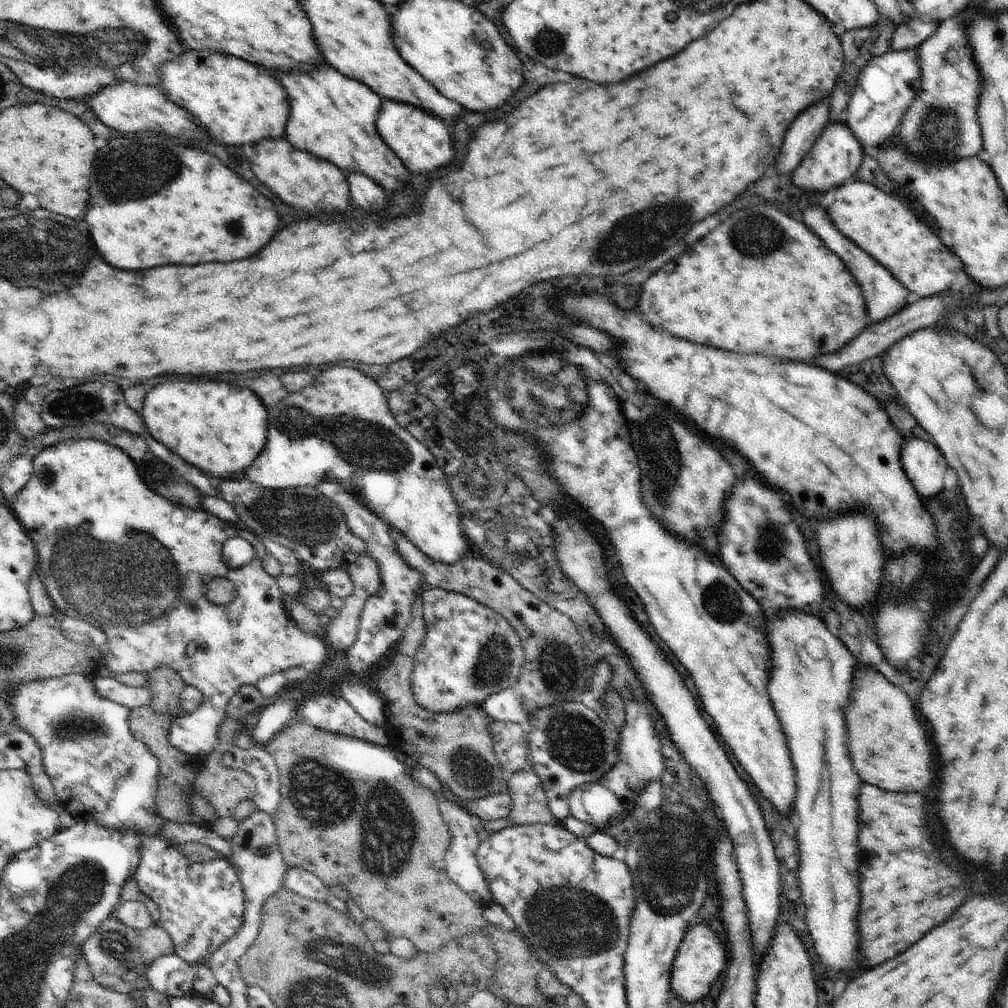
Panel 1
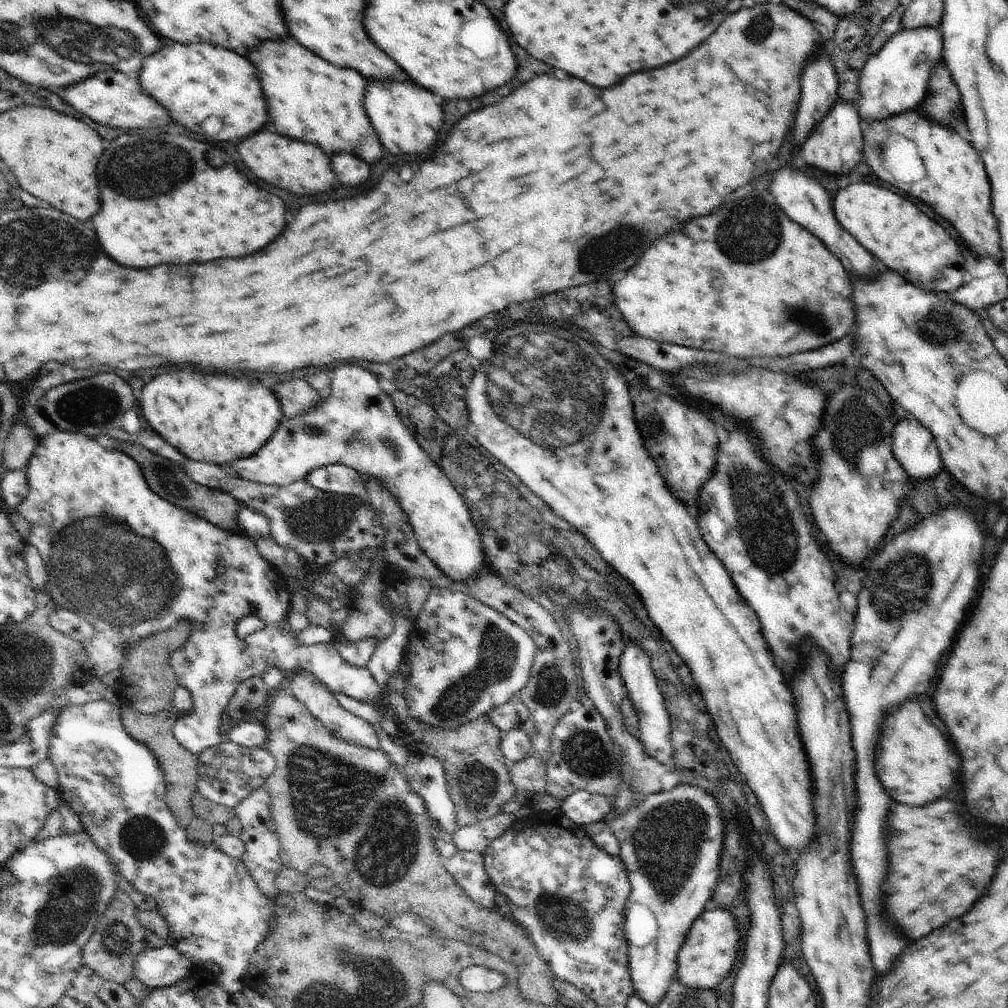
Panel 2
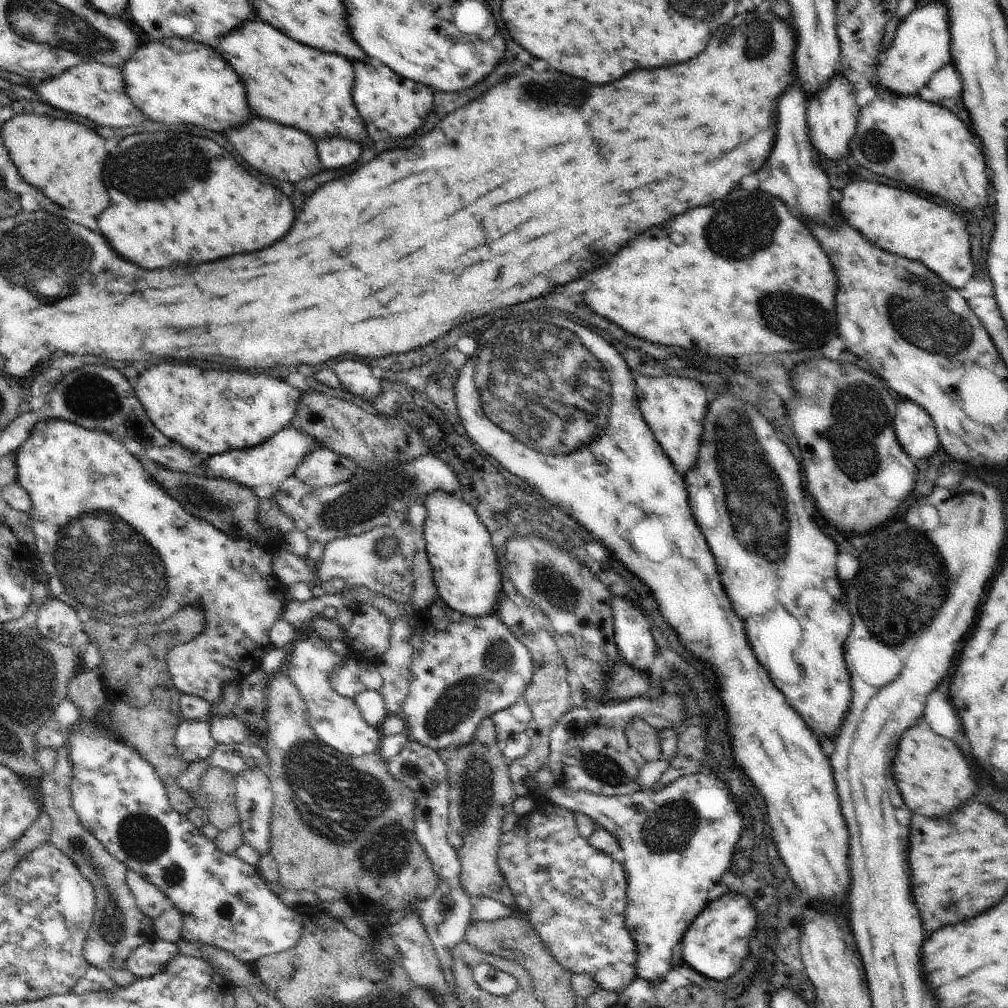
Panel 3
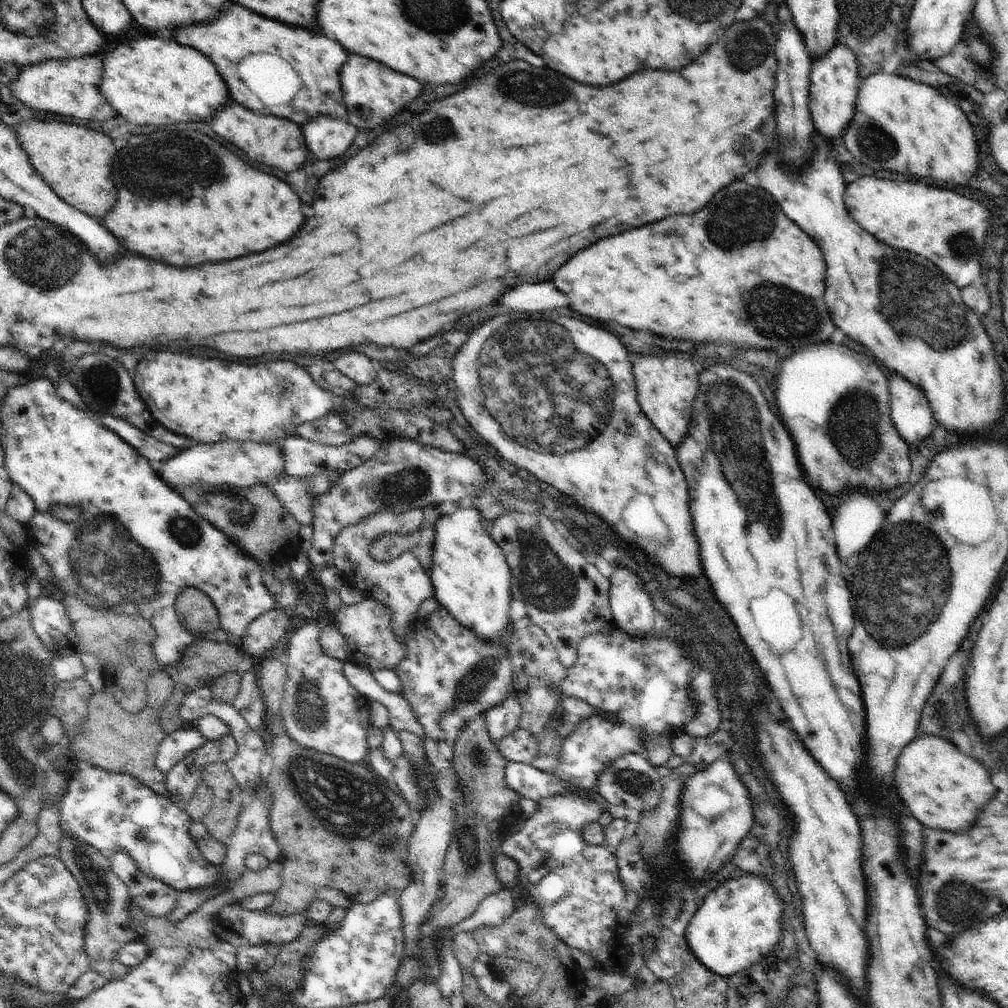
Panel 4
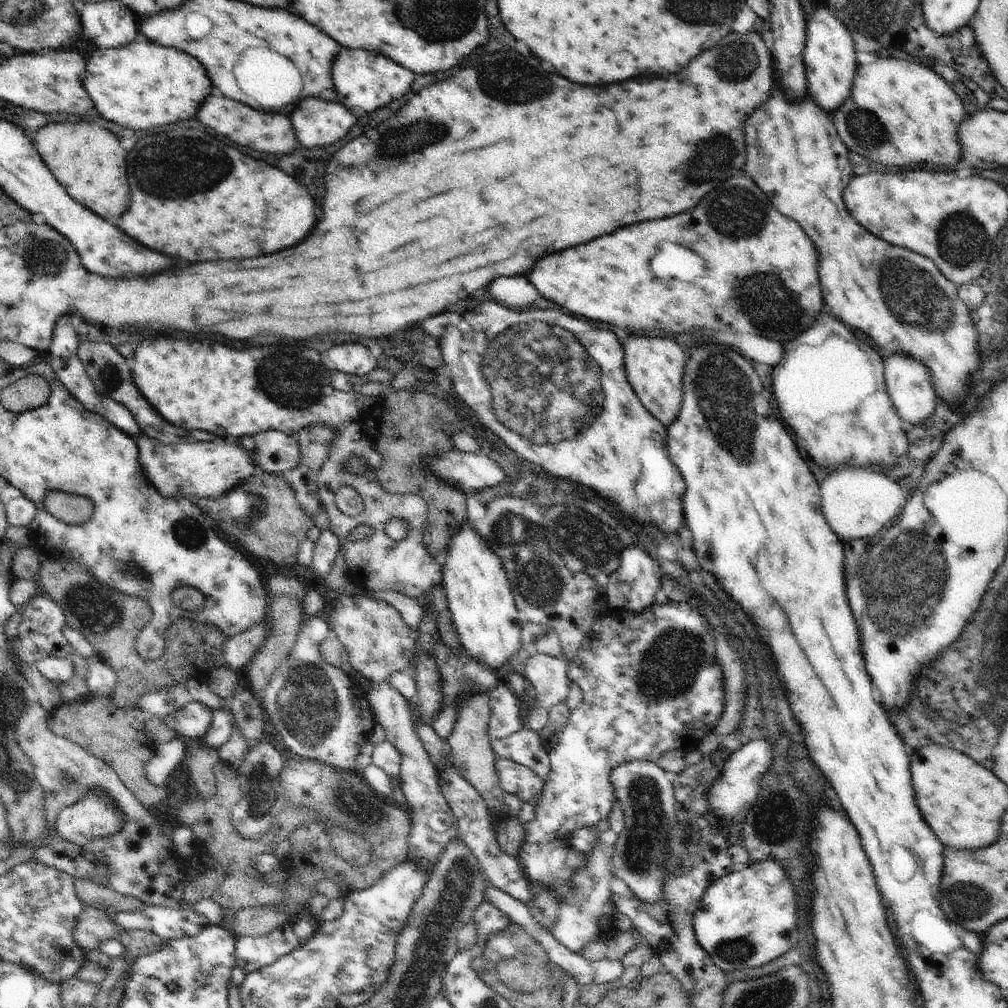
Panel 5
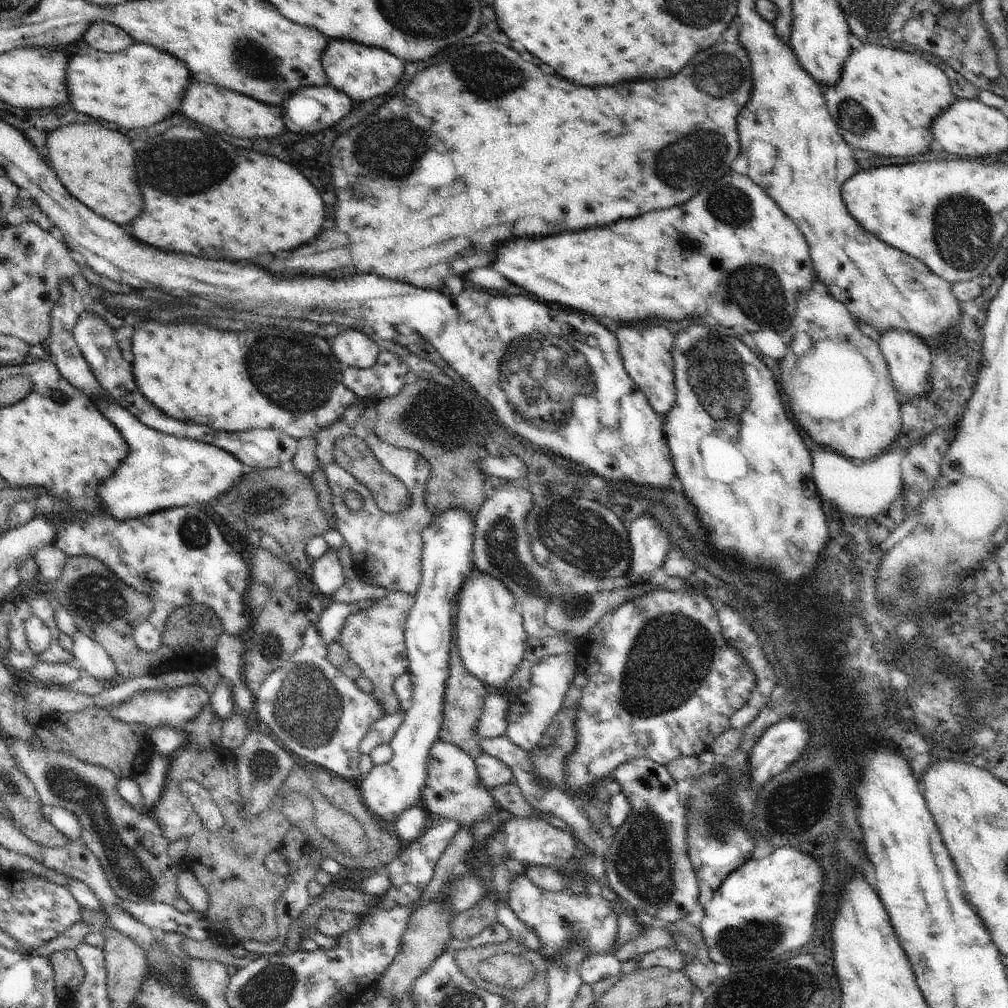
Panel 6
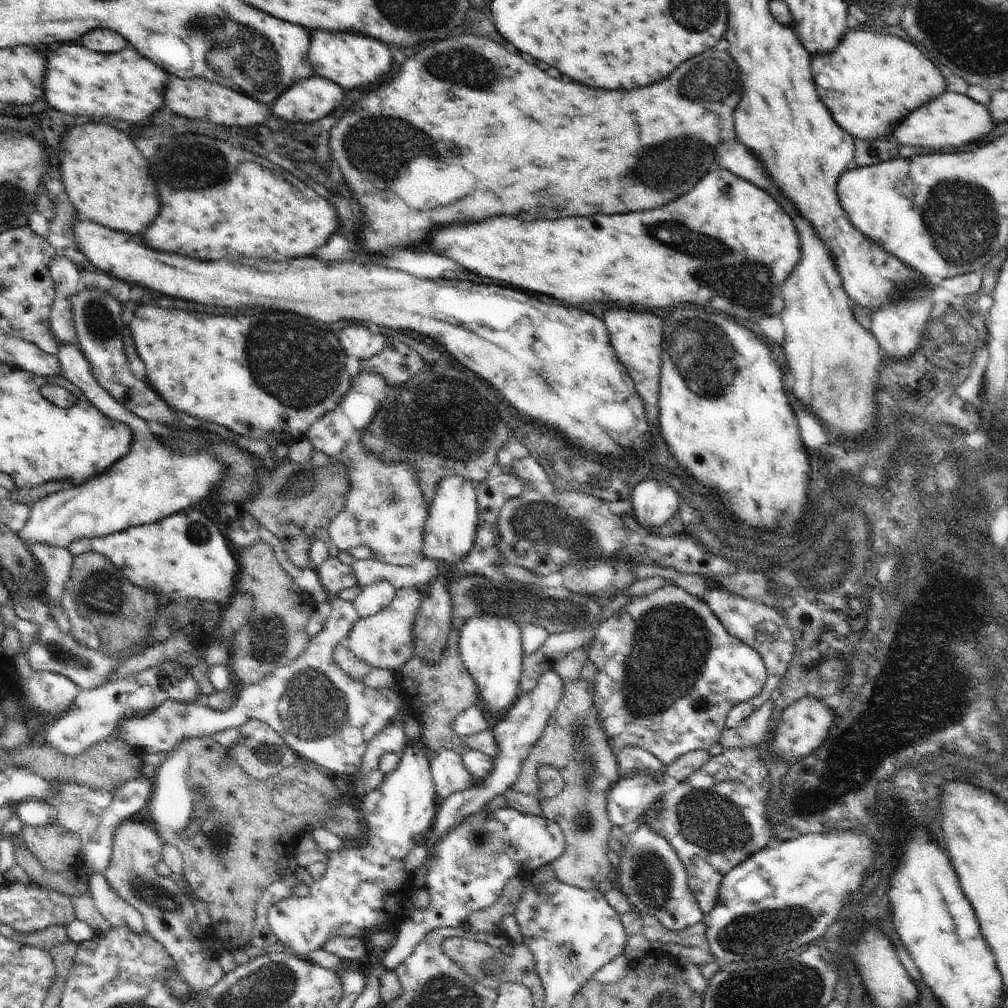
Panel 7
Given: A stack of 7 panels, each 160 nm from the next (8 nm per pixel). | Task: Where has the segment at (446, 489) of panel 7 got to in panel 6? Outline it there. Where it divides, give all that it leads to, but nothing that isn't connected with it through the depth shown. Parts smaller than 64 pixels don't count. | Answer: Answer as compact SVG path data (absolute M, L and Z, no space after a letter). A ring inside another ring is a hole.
M448 509L444 511L440 516L434 517L432 522L424 528L421 532L422 540L423 540L423 559L422 559L422 568L421 568L421 585L418 589L418 592L415 594L415 601L410 609L406 626L405 626L405 645L407 648L407 657L409 662L409 672L412 684L413 684L413 693L411 696L410 702L408 702L406 706L406 712L404 720L402 724L398 727L394 738L389 742L389 745L393 750L393 757L384 764L375 766L372 769L372 772L366 776L366 778L361 780L359 784L361 797L363 798L364 804L368 807L370 812L373 812L374 815L378 817L378 820L383 821L397 821L397 818L400 816L400 813L403 810L406 810L409 806L416 806L422 804L422 787L424 786L426 777L427 777L427 760L430 749L432 745L435 743L435 740L439 738L439 730L442 728L442 721L444 716L444 703L445 703L445 686L446 681L449 678L449 667L448 661L450 660L451 648L454 646L454 628L452 627L452 606L451 602L456 599L457 592L460 590L460 587L465 582L466 576L472 572L474 568L474 552L473 552L473 544L474 544L474 517L472 517L469 513L467 513L464 509Z

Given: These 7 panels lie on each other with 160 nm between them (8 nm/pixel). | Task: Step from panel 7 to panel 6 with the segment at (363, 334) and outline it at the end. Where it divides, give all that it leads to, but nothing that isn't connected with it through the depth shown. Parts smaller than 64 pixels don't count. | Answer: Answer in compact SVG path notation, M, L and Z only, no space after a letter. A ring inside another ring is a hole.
M348 330L332 342L332 352L345 366L369 369L376 364L380 348L360 332Z

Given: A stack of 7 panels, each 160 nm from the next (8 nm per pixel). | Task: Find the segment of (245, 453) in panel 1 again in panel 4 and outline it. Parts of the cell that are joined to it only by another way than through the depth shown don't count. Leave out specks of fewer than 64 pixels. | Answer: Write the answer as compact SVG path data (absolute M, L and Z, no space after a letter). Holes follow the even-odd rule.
M146 352L146 356L136 366L138 374L133 381L152 416L177 435L196 440L197 443L223 443L226 441L246 441L271 443L296 434L296 427L306 421L319 419L332 412L344 410L343 396L336 396L312 382L306 370L298 368L294 362L274 362L274 364L236 364L218 358L200 360L188 354L170 352Z

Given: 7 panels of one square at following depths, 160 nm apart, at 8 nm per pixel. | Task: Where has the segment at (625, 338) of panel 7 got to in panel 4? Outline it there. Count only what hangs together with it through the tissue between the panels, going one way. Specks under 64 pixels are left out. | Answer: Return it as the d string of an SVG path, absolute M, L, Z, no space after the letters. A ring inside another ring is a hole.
M637 354L638 361L632 367L637 390L637 399L642 412L652 421L658 432L674 448L685 439L691 421L693 402L699 391L699 372L688 360L680 360L668 354L661 356L642 356Z

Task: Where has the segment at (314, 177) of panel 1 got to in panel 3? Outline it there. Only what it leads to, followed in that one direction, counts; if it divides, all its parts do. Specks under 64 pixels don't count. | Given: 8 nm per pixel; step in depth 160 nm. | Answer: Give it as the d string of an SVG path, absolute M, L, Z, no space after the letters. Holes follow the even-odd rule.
M254 118L252 122L244 125L244 128L236 128L228 132L228 140L232 142L232 146L240 152L240 156L256 170L260 170L266 176L274 176L282 182L300 182L300 180L308 180L316 174L322 172L322 164L318 160L318 152L316 152L316 144L314 140L306 134L300 132L296 128L286 128L280 124L274 124L270 120L260 120Z

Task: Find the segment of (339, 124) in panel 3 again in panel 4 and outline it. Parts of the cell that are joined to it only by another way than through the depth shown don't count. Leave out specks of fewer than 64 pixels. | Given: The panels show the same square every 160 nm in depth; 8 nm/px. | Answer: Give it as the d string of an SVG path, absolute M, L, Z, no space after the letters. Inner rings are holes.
M238 3L230 4L230 10L222 12L222 16L218 20L214 20L212 24L208 22L190 25L176 30L174 34L169 35L167 32L166 34L171 38L174 36L180 44L191 46L208 56L226 81L232 100L254 112L286 117L295 123L298 123L296 118L302 118L302 116L296 116L298 110L302 110L306 114L306 120L314 120L320 114L333 119L346 120L347 118L340 73L342 65L348 60L350 53L344 50L338 42L334 42L322 34L314 34L304 28L268 20L249 8L242 8ZM252 54L254 57L256 54L276 54L292 66L296 76L288 76L288 80L294 78L296 82L300 82L300 88L290 98L290 102L284 99L271 103L261 93L252 92L254 90L252 86L238 80L236 66L240 66L240 64L236 64L236 62L240 62L244 58L251 59Z

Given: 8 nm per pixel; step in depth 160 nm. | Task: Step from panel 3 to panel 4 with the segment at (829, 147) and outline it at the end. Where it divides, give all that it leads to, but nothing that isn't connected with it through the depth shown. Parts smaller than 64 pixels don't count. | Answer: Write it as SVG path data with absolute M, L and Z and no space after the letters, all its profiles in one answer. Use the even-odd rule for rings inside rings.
M837 45L823 57L812 60L813 67L810 73L809 106L812 110L814 128L826 140L838 140L844 136L844 128L852 122L852 116L857 111L857 94L859 93L862 78L859 76L859 66L856 56L845 45Z

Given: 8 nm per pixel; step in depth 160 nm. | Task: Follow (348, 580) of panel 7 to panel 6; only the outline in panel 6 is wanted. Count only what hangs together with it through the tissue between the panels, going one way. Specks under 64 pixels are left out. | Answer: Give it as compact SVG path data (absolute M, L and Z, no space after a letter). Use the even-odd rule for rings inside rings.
M328 550L318 560L312 562L310 577L322 594L332 596L346 580L342 575L342 565L337 551Z

